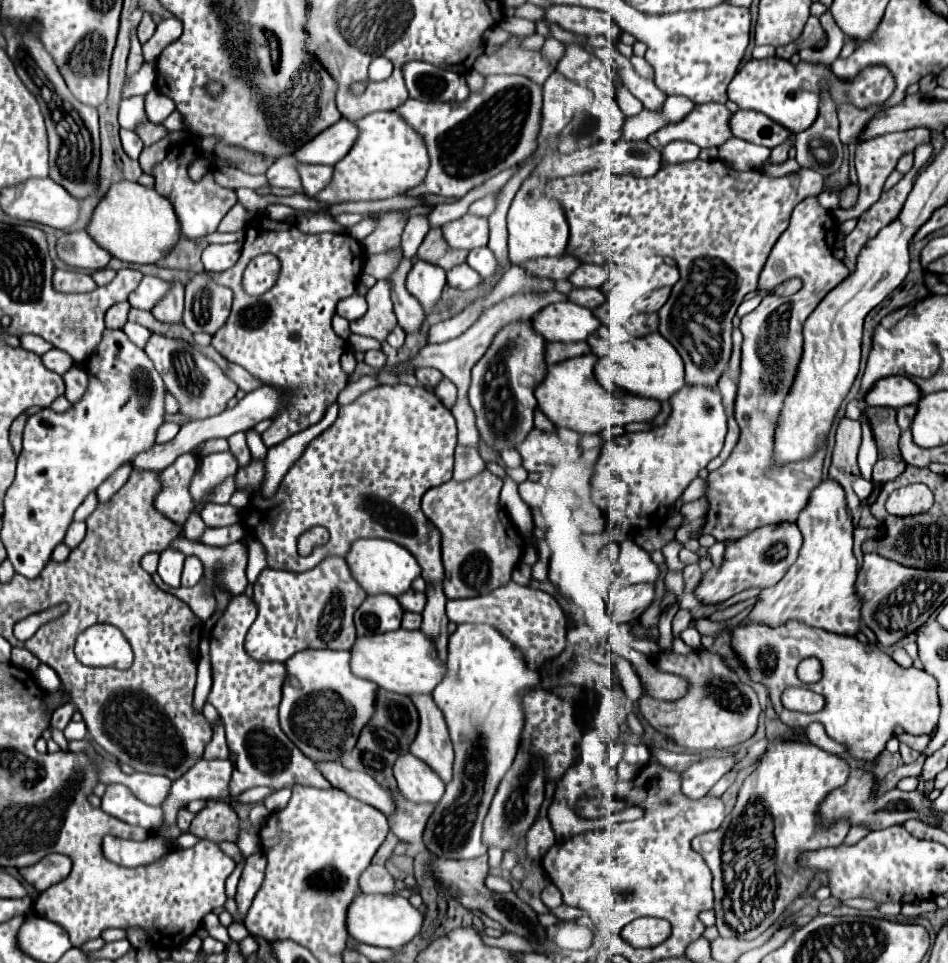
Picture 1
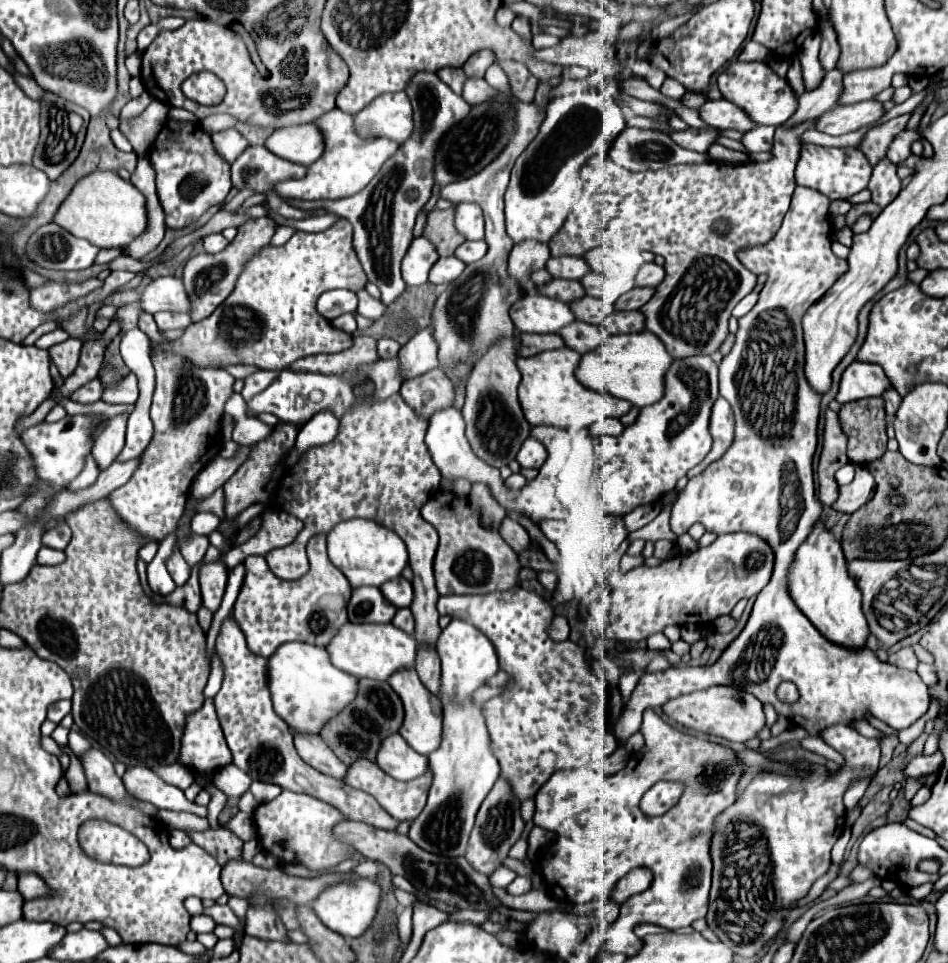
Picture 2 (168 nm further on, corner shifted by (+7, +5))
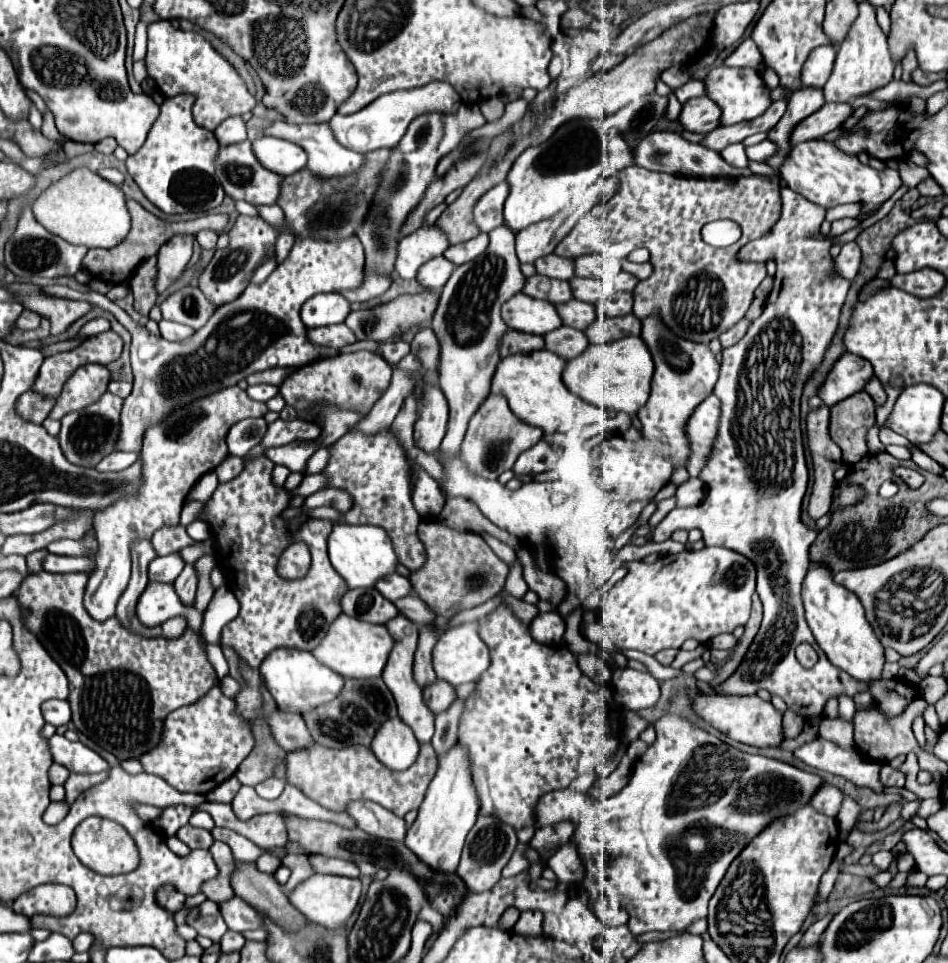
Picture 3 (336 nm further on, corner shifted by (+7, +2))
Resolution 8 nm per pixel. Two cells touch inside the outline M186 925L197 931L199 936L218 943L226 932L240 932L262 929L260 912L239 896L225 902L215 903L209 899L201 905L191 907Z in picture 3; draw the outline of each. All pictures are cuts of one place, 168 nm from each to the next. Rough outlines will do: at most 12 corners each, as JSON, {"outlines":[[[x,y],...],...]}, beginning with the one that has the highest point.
{"outlines":[[[239,896],[218,902],[228,931],[262,929],[260,912]],[[218,903],[191,907],[186,925],[218,943],[228,932]]]}

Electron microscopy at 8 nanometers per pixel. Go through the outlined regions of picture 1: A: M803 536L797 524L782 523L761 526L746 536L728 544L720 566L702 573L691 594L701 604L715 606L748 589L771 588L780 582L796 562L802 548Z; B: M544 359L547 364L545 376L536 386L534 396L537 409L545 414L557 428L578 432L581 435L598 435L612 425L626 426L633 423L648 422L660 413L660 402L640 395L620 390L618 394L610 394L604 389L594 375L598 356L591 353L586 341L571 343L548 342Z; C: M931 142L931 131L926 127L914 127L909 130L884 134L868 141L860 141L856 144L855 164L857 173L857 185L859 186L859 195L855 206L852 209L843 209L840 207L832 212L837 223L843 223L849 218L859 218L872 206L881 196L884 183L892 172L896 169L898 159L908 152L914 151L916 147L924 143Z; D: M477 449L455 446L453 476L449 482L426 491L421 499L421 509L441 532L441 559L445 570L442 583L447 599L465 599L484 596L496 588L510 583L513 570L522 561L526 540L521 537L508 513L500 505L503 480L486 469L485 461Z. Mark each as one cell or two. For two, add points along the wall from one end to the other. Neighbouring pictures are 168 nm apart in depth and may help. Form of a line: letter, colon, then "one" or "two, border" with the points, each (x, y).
A: one
B: two, border (590, 353), (568, 357), (547, 365)
C: one
D: two, border (485, 469), (464, 481), (452, 479)

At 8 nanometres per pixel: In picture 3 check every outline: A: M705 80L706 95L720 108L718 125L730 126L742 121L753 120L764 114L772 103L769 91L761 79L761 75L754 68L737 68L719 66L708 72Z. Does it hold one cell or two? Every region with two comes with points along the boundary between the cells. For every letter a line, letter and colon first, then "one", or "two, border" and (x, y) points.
A: one

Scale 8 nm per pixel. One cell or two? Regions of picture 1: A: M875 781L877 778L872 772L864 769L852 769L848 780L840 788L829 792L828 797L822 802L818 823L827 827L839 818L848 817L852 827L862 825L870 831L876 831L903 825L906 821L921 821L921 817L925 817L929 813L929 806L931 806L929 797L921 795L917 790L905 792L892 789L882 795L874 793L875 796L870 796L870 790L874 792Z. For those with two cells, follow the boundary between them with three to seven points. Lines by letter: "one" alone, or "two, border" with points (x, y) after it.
A: one

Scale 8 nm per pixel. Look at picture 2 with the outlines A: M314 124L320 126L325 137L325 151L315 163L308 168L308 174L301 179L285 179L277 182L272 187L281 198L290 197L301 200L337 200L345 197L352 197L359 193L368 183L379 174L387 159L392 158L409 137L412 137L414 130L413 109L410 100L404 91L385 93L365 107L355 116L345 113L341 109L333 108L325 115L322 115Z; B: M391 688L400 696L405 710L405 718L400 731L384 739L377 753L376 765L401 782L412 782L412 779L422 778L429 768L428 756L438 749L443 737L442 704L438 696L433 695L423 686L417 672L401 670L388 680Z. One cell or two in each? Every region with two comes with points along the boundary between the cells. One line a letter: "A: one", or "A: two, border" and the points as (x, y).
A: two, border (354, 116), (355, 127), (362, 135), (384, 135), (400, 144)
B: two, border (399, 732), (400, 736), (411, 747), (427, 756)

